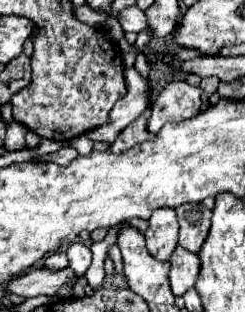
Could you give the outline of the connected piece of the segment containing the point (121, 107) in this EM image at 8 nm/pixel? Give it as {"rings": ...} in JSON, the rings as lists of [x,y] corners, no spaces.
{"rings":[[[129,67],[125,69],[125,81],[127,81],[127,95],[115,103],[113,111],[109,113],[109,123],[87,133],[87,137],[91,137],[93,141],[113,143],[115,137],[151,105],[149,79],[145,79],[135,67]]]}

